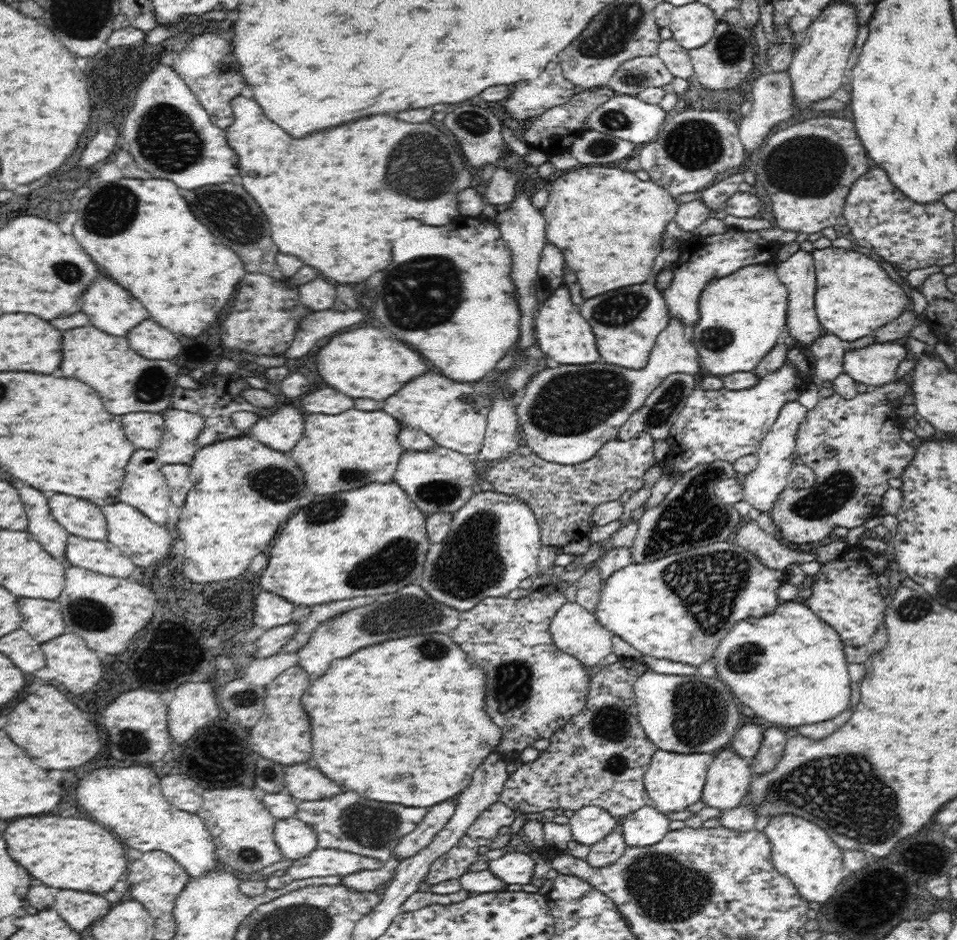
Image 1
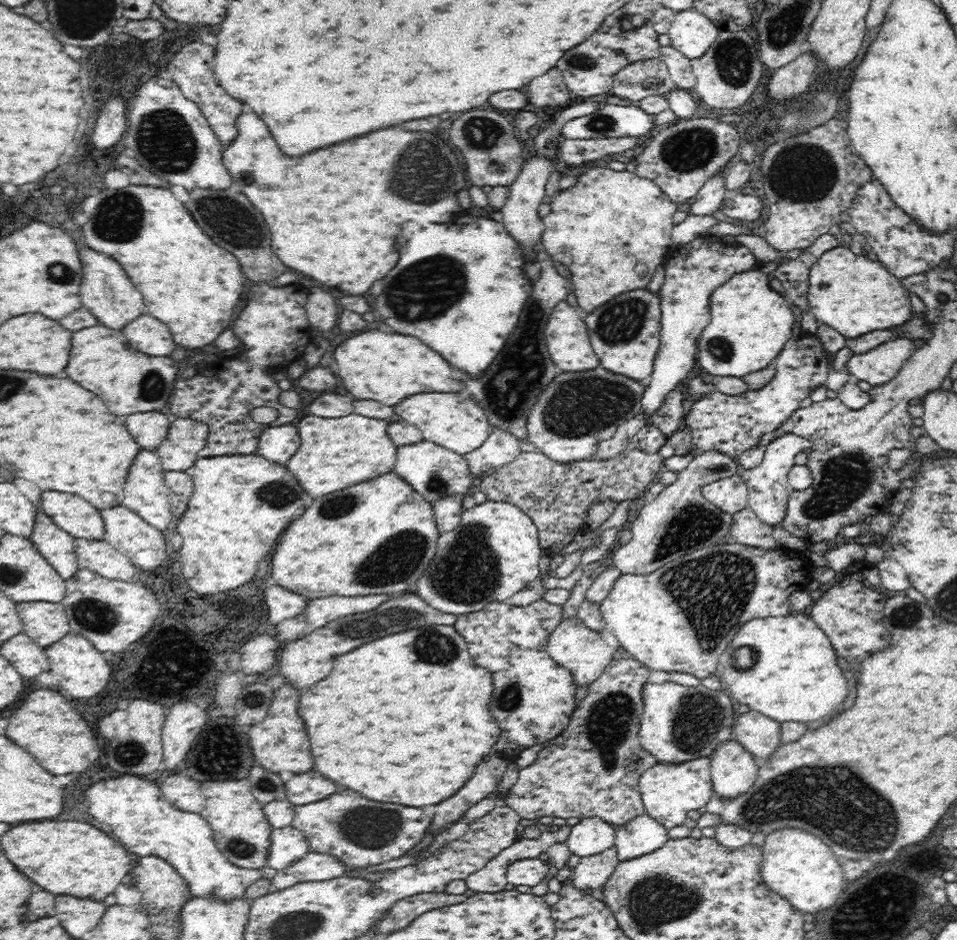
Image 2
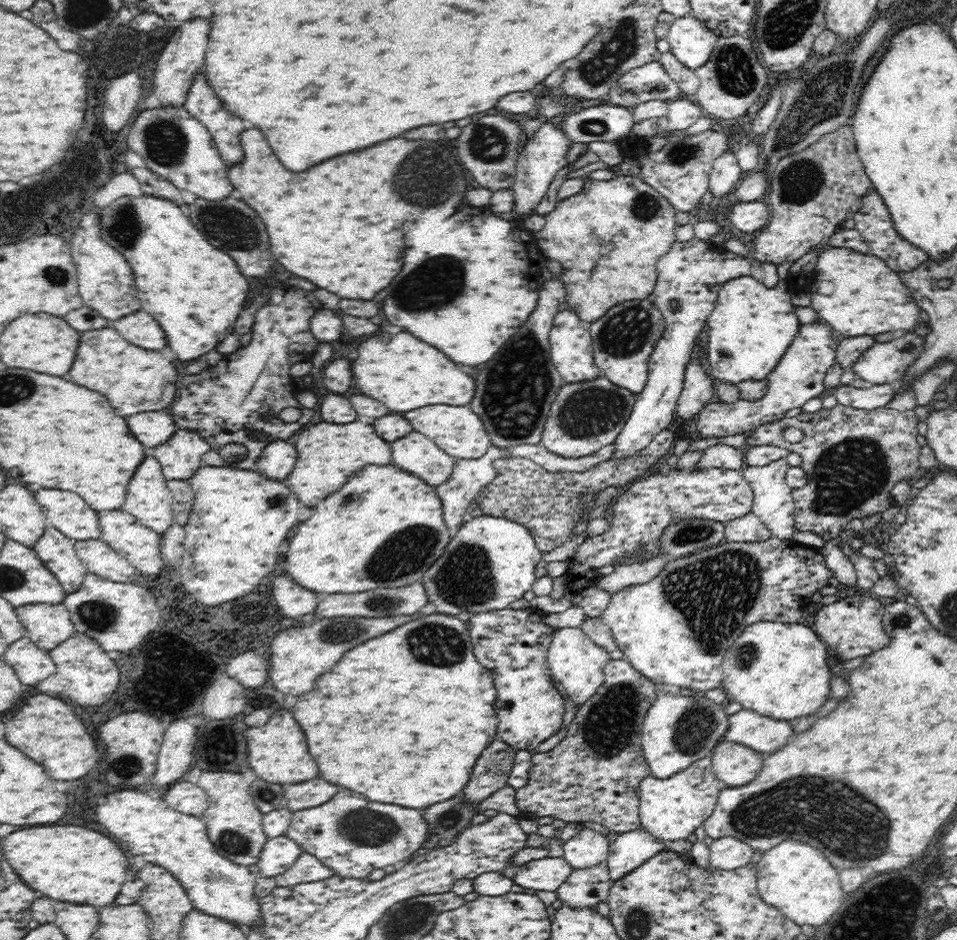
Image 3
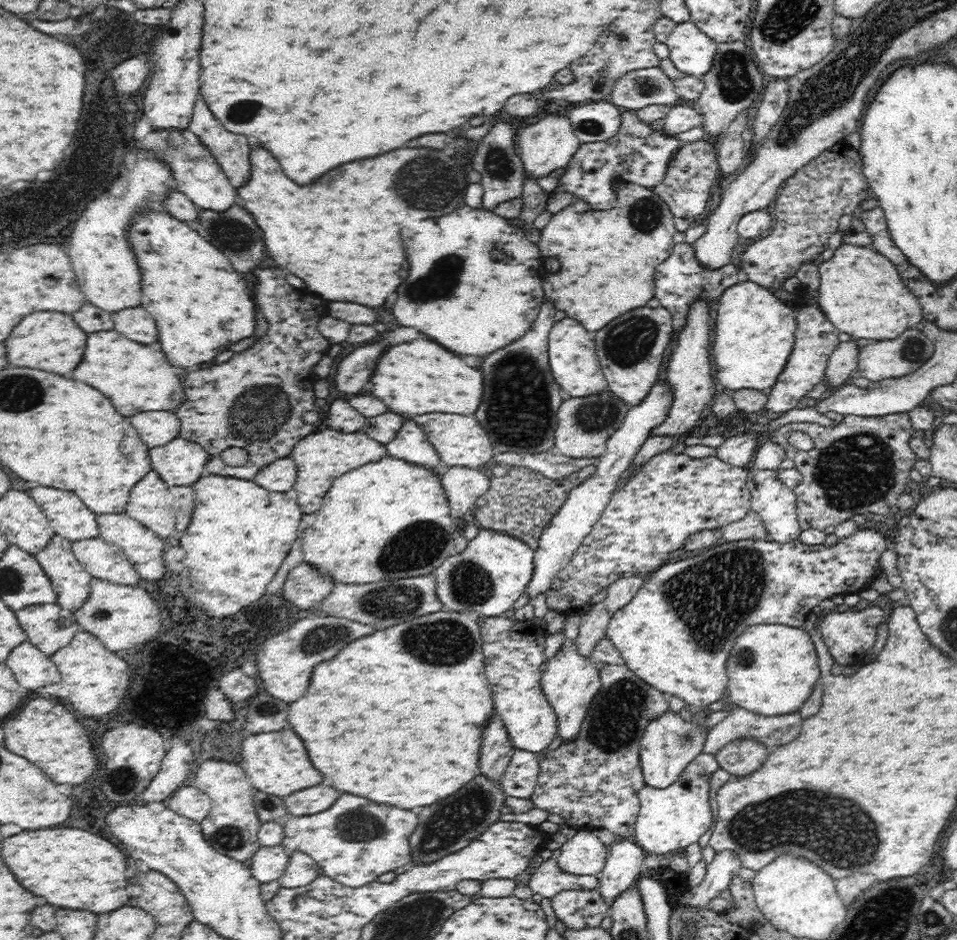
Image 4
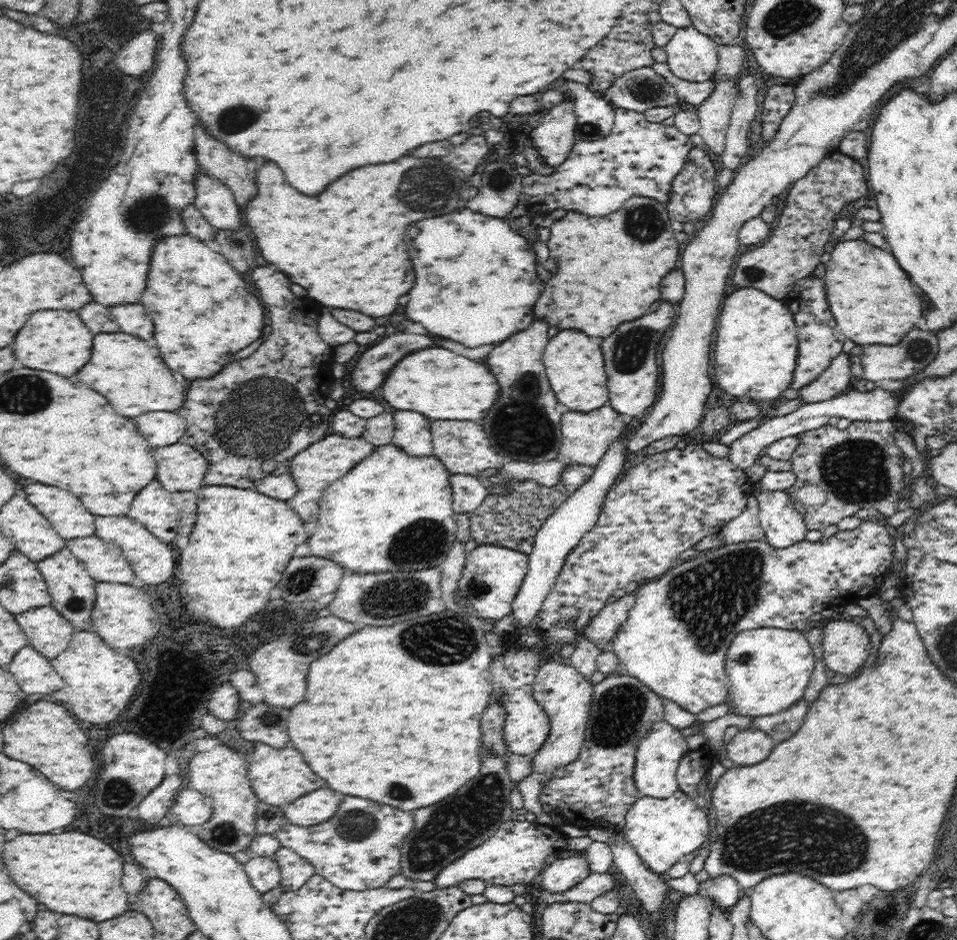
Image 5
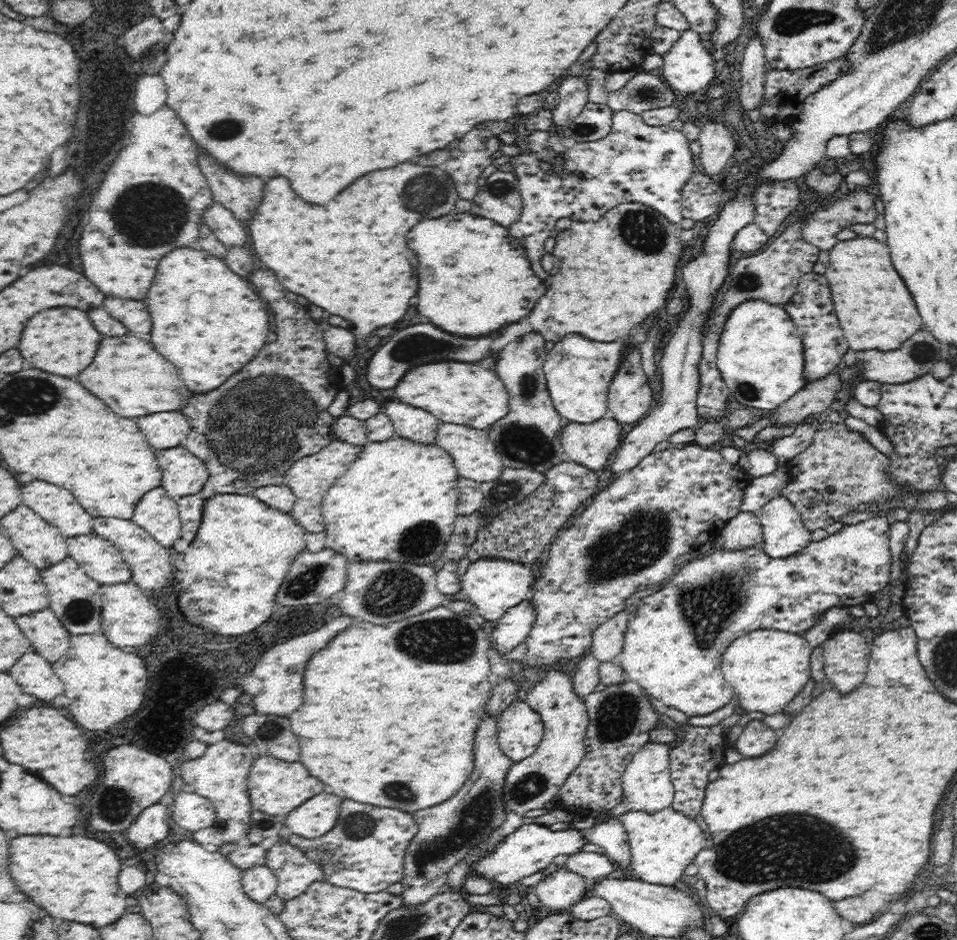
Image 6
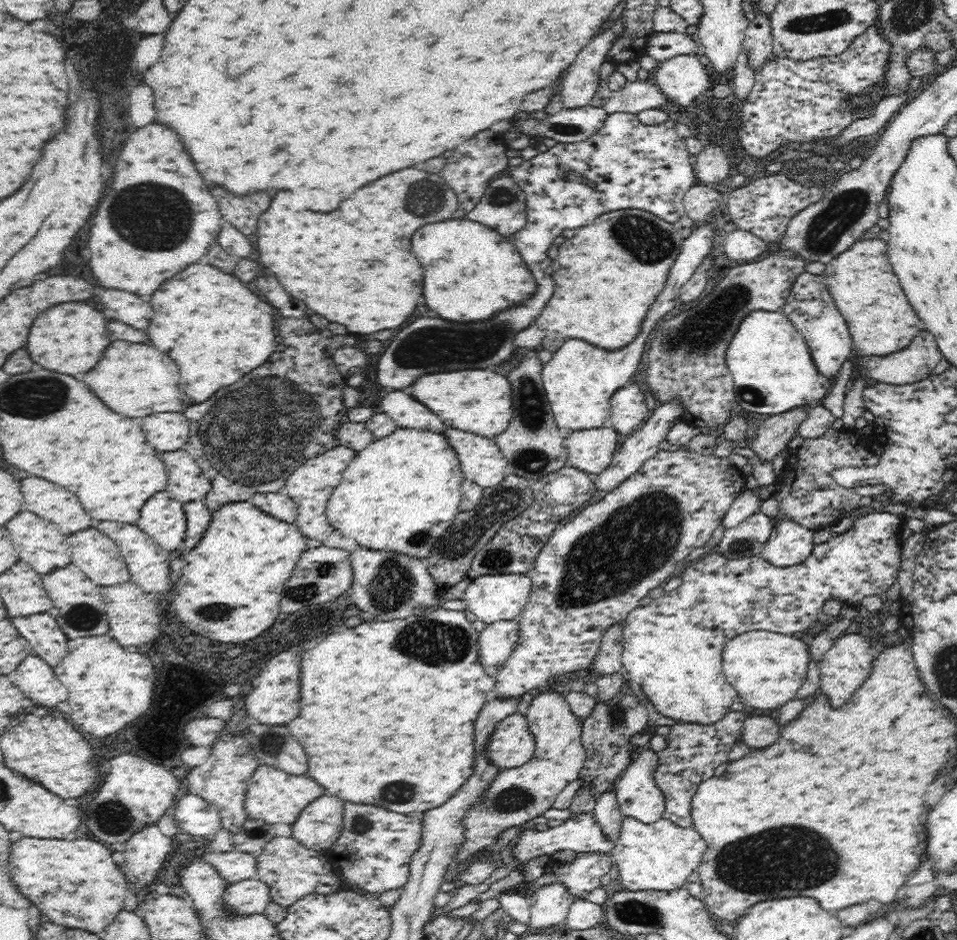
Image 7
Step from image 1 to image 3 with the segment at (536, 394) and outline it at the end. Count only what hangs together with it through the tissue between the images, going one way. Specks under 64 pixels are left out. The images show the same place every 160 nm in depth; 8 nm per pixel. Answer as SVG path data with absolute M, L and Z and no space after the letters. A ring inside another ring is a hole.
M604 376L581 383L566 383L557 392L556 400L550 408L550 418L546 422L541 445L566 458L590 456L615 442L636 400L637 395L612 384Z

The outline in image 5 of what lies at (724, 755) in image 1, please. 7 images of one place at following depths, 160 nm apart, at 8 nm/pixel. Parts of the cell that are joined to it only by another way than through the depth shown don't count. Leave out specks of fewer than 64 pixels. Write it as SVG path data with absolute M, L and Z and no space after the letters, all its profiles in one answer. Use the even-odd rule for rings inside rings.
M754 726L737 733L727 744L728 758L740 766L758 764L770 756L774 739Z

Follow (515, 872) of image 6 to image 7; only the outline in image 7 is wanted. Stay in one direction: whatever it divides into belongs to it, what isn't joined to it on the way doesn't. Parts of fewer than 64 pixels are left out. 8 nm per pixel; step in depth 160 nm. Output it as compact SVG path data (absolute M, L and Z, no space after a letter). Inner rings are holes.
M593 811L573 813L572 818L568 818L559 826L550 827L545 831L535 831L526 829L520 832L518 840L511 846L513 858L519 862L519 867L523 870L526 862L532 856L542 856L542 854L552 855L558 850L574 850L576 853L588 852L606 852L611 853L615 847L615 841L610 840L605 833L601 824L595 819Z

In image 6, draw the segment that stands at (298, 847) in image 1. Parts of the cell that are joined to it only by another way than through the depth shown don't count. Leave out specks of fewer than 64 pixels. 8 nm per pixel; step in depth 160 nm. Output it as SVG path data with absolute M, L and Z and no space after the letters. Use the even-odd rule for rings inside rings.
M266 865L245 870L241 884L244 893L253 901L266 903L277 890L276 875Z

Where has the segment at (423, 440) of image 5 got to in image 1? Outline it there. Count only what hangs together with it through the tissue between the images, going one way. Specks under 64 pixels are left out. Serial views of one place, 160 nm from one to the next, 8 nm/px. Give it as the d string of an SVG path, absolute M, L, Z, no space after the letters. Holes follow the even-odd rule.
M438 446L422 451L405 450L394 473L394 481L426 515L440 511L455 513L470 500L472 487L480 482L473 463L472 457Z

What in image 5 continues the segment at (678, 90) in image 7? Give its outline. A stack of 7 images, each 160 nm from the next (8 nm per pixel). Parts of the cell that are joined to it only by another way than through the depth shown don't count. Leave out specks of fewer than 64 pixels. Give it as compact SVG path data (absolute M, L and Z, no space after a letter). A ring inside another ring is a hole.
M694 27L677 29L676 34L665 44L668 67L674 76L688 82L710 81L718 68L719 45L709 36L698 32Z

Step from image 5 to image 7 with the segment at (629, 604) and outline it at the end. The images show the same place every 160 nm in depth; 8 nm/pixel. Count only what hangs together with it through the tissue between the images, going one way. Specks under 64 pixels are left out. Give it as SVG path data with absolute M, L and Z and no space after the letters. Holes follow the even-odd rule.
M622 624L610 627L602 636L601 650L592 664L592 677L623 673Z

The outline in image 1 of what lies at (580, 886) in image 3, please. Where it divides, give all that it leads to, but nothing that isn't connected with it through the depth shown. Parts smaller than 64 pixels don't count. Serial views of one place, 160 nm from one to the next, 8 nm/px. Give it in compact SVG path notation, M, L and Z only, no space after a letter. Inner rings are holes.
M620 820L612 833L597 842L588 852L586 861L594 868L611 865L617 861L627 849L622 835L622 825Z

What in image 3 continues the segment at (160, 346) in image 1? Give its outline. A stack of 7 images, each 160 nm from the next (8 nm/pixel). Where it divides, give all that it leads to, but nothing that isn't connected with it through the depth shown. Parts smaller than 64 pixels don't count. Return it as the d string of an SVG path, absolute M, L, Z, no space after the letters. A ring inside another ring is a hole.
M146 312L128 314L112 322L112 328L116 328L128 342L138 344L140 348L146 348L146 350L160 350L166 346L166 336L162 328Z

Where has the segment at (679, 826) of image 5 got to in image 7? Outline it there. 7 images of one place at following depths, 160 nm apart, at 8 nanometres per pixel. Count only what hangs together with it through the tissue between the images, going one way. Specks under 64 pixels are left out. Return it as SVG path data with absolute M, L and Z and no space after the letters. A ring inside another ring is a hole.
M623 817L611 855L618 868L624 891L674 892L683 889L688 876L701 863L706 849L705 840L694 828L678 827L664 817L650 824L632 817Z

